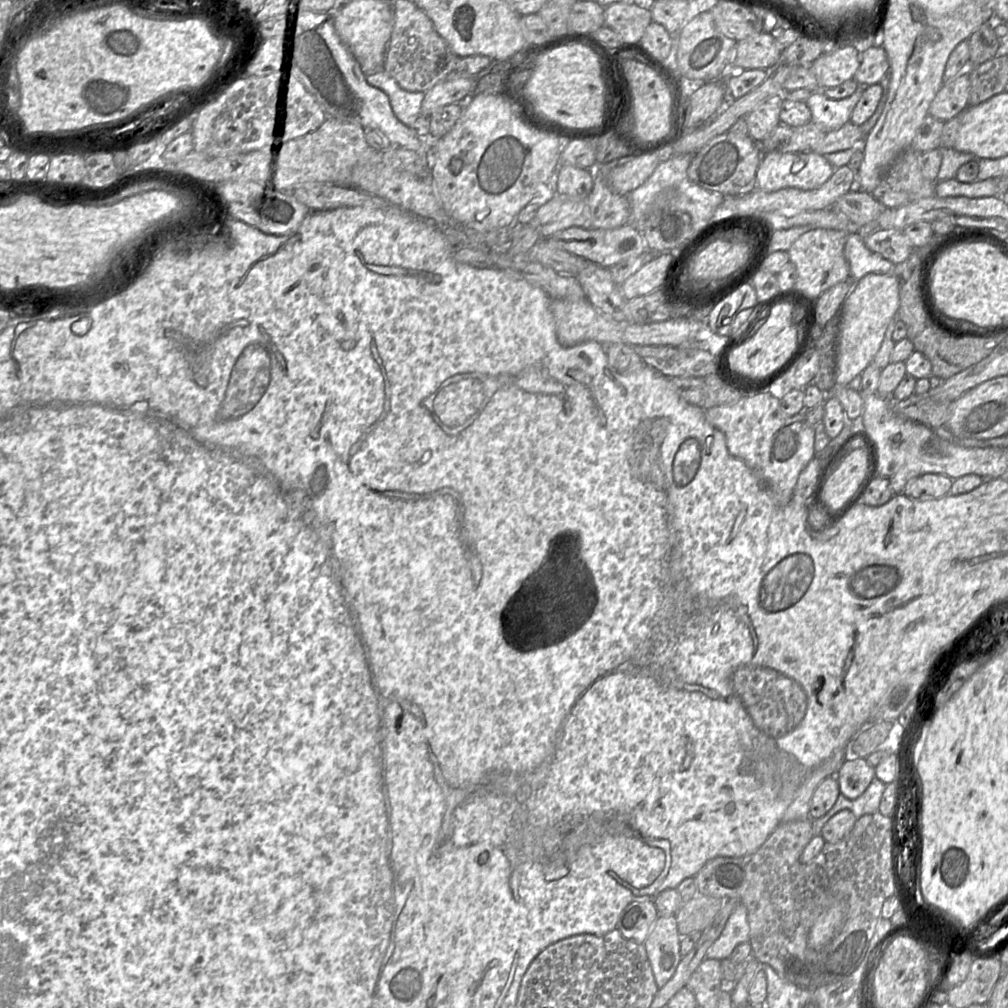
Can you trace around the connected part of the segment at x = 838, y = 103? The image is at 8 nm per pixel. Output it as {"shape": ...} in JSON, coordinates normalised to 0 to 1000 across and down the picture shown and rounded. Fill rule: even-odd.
{"shape":[[[852,84],[845,94],[836,98],[821,97],[816,89],[806,91],[800,100],[806,113],[805,120],[818,132],[832,128],[843,120],[856,87],[857,85]]]}

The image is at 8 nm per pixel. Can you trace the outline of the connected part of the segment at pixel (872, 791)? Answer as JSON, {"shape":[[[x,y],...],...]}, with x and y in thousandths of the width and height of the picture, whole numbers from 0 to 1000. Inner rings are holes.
{"shape":[[[867,772],[857,787],[849,793],[841,793],[832,788],[826,801],[816,810],[806,813],[806,824],[808,829],[814,828],[816,819],[820,814],[834,804],[843,804],[849,813],[856,809],[865,808],[872,805],[873,795],[879,778]]]}

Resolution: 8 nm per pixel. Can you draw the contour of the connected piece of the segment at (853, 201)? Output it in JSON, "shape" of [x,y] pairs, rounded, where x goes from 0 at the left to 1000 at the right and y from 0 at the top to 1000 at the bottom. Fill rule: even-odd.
{"shape":[[[846,188],[834,194],[827,207],[839,213],[851,224],[857,224],[869,217],[879,206],[864,191],[855,188]]]}

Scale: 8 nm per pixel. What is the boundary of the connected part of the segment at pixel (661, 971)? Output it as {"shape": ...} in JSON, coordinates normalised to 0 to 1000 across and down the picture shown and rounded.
{"shape":[[[670,908],[653,909],[638,935],[653,980],[664,973],[677,950],[676,930]]]}

